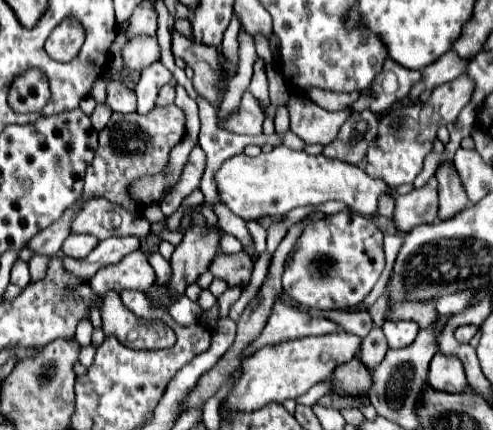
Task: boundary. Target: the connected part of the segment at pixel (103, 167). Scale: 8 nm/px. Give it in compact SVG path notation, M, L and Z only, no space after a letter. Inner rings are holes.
M176 105L154 107L148 115L114 113L110 123L102 129L98 139L98 149L94 153L94 161L86 169L86 185L82 199L104 197L112 203L120 203L122 207L128 207L132 213L138 213L136 201L132 201L128 195L128 185L138 177L160 173L166 167L170 149L178 145L186 133L184 123L186 123L184 113ZM158 111L162 123L158 123ZM168 111L172 119L170 123L166 123Z

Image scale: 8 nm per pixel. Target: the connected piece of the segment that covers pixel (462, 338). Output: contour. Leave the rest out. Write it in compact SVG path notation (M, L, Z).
M460 325L456 331L454 331L454 337L460 341L460 343L470 343L470 339L476 335L476 325Z

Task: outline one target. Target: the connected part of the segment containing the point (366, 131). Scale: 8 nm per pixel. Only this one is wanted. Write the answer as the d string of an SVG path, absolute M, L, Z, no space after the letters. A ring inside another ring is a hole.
M354 113L344 121L336 139L322 149L322 155L358 165L360 159L364 159L370 141L376 137L376 129L378 121L374 113Z

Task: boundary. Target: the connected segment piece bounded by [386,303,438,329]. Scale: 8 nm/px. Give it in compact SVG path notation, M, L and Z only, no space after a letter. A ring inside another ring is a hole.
M404 303L404 307L396 307L392 315L386 313L386 319L412 319L424 329L438 319L438 313L434 311L434 303Z

